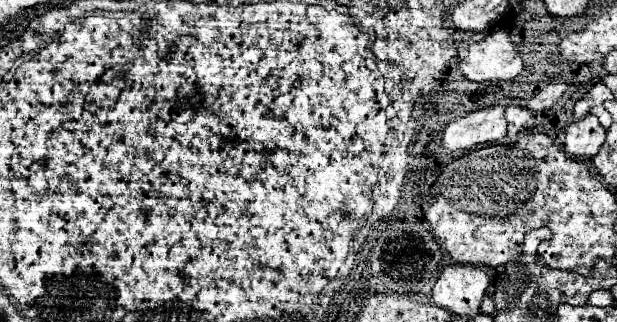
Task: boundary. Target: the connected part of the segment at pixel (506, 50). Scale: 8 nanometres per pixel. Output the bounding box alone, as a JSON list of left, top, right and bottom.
[457,31,522,81]

